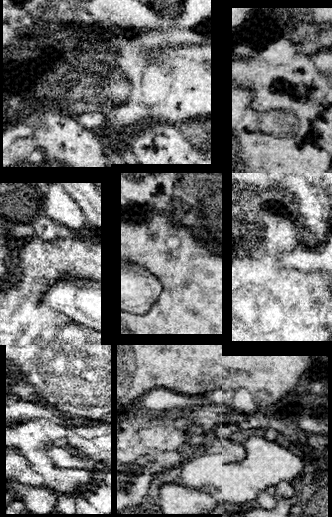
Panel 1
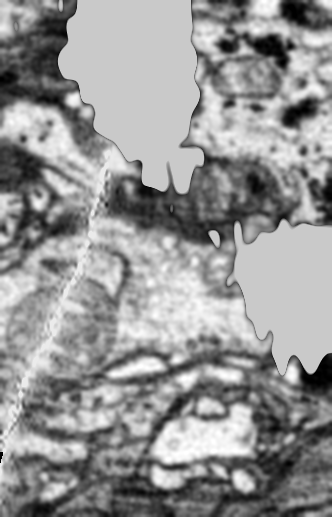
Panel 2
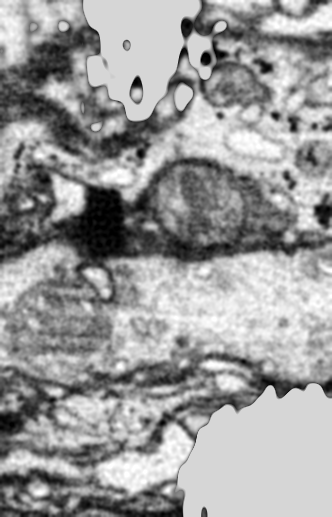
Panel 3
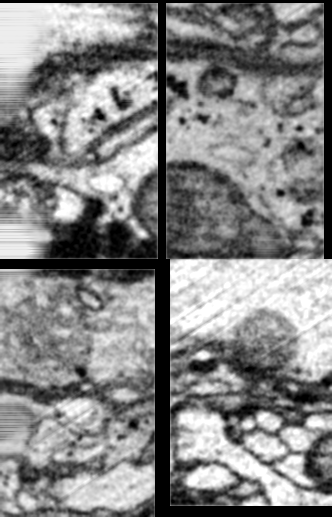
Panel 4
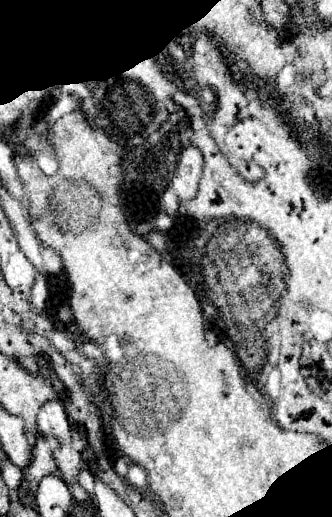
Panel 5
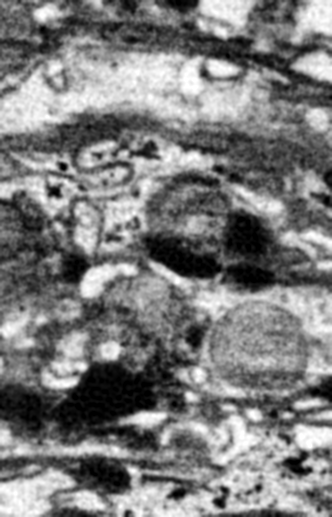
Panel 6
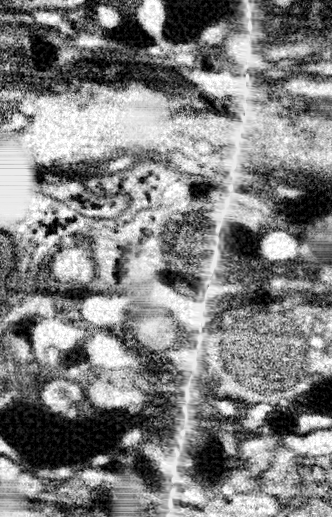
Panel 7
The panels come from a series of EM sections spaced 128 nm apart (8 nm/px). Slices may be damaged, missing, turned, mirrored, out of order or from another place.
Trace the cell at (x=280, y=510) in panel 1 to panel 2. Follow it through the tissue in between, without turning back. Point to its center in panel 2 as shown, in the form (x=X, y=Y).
(x=244, y=483)

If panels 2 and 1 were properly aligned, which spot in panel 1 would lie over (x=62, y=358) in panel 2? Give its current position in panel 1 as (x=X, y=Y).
(x=87, y=395)

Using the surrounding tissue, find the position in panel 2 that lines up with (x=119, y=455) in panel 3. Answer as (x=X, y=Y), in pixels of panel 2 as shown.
(x=121, y=448)

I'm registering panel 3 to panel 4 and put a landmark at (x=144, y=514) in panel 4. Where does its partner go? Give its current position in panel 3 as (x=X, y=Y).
(x=156, y=504)

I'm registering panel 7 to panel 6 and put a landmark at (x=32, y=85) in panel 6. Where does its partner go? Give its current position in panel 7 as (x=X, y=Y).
(x=35, y=109)

